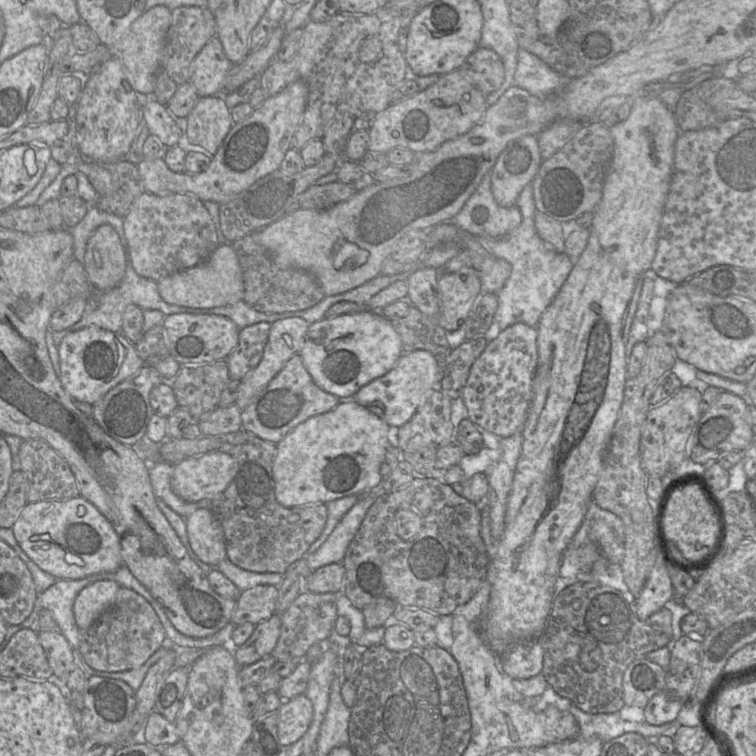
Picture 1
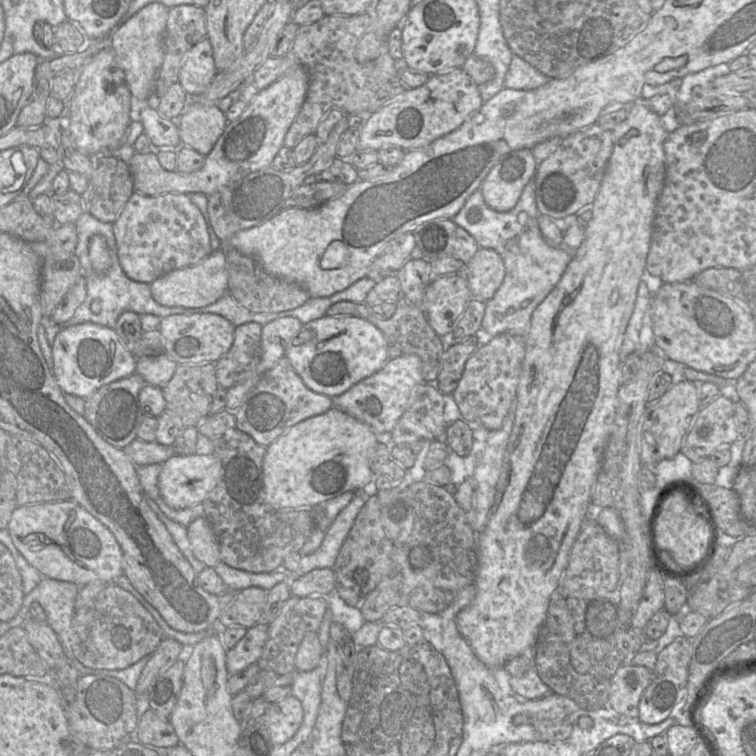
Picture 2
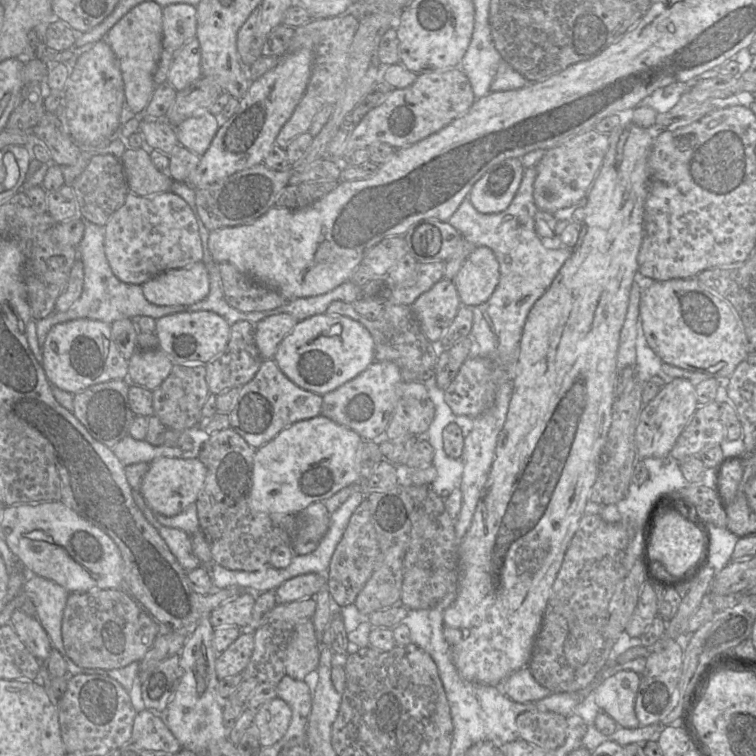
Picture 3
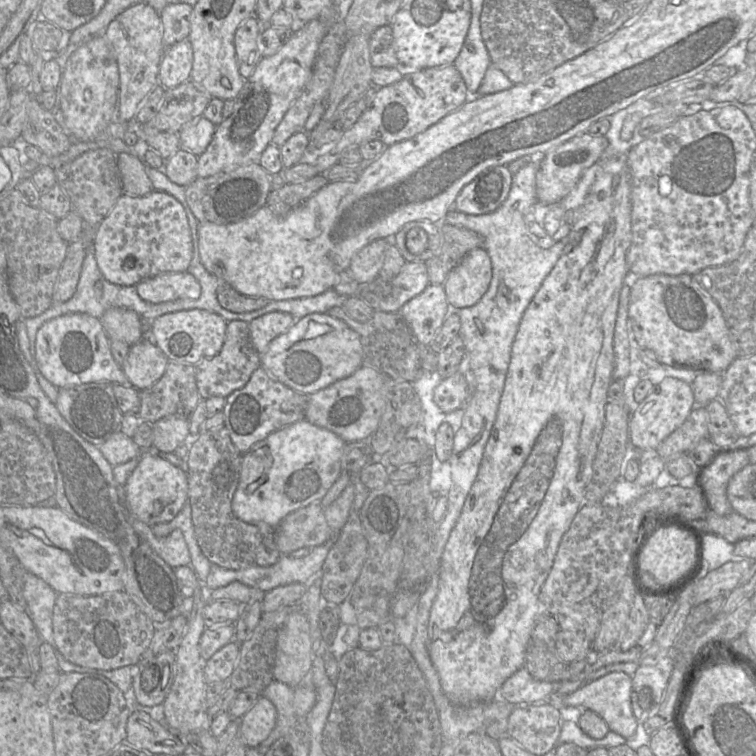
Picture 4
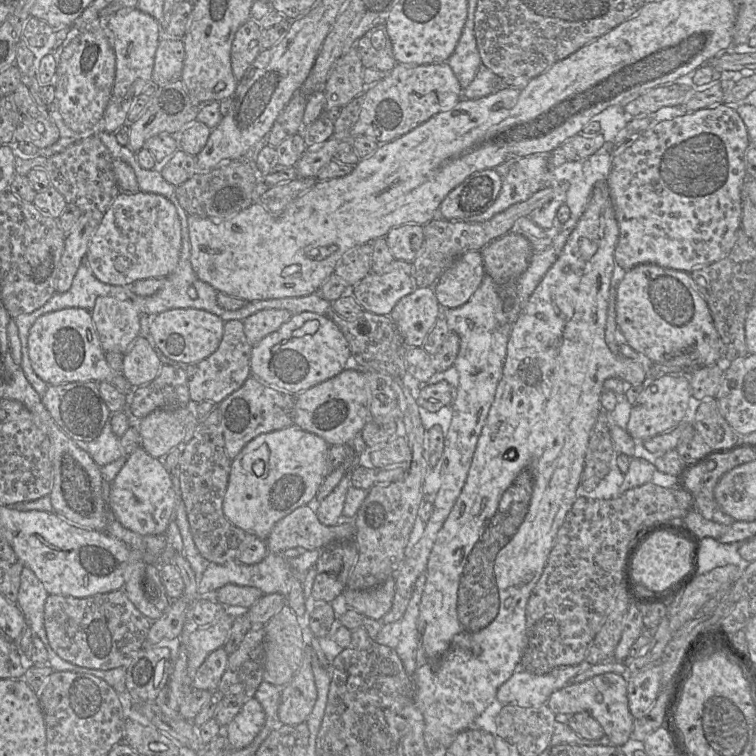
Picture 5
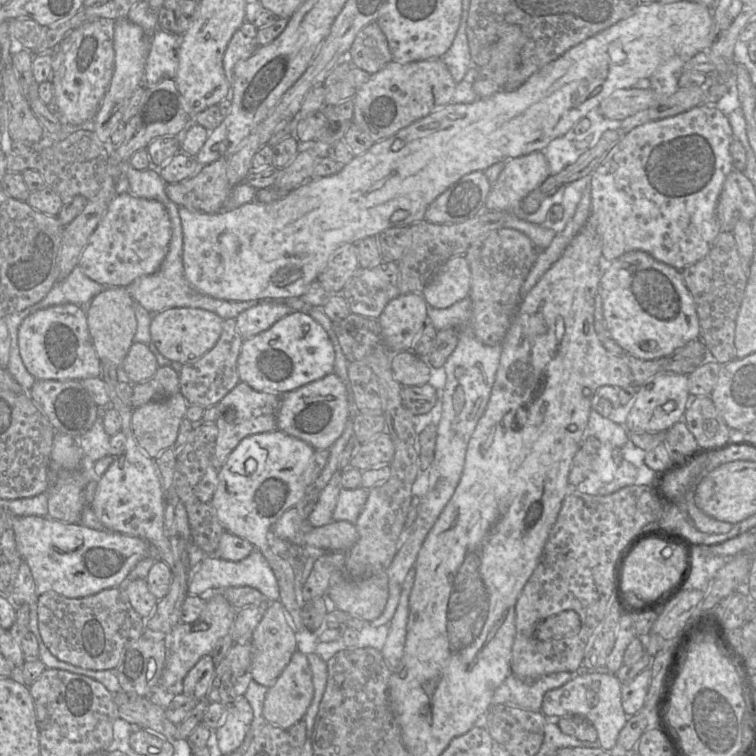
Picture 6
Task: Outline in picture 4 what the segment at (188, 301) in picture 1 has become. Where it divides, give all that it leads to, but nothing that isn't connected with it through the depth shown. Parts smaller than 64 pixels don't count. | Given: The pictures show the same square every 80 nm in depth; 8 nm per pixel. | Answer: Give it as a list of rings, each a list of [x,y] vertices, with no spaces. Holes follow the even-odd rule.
[[[189,272],[156,275],[135,285],[138,295],[146,302],[163,303],[177,299],[198,299],[201,286]]]

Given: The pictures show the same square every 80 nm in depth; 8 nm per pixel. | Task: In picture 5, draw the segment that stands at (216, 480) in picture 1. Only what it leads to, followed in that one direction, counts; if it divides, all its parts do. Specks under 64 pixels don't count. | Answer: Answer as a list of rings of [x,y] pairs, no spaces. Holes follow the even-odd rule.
[[[139,447],[127,456],[125,464],[110,483],[108,503],[114,518],[126,529],[142,536],[161,535],[166,532],[177,508],[177,495],[172,473],[162,460]]]

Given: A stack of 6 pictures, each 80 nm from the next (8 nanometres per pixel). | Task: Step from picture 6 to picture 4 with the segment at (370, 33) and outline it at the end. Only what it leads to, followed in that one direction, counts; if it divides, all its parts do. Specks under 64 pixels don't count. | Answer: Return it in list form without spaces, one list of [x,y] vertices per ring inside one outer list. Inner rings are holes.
[[[391,25],[380,26],[370,34],[369,51],[370,62],[374,68],[399,66]]]

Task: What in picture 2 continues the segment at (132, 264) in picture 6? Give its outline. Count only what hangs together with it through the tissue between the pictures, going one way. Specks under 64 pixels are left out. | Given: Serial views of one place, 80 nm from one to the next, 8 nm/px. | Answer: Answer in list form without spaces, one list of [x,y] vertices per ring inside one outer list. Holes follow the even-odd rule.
[[[134,192],[112,226],[120,266],[136,282],[150,284],[172,270],[199,263],[213,251],[208,222],[187,194],[145,196]]]

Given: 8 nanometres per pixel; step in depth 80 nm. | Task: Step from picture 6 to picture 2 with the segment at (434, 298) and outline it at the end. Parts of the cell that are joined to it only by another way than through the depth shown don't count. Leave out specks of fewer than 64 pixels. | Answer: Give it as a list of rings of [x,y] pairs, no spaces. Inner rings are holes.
[[[479,248],[462,270],[468,281],[472,298],[490,300],[505,277],[502,257],[493,249]]]

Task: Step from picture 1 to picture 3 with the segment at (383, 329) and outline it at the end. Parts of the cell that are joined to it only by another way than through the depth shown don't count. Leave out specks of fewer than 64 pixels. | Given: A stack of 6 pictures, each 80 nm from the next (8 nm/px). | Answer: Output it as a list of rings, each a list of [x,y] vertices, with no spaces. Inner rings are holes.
[[[318,314],[298,321],[278,345],[273,358],[299,387],[324,395],[364,371],[374,359],[374,341],[358,321],[342,315]]]

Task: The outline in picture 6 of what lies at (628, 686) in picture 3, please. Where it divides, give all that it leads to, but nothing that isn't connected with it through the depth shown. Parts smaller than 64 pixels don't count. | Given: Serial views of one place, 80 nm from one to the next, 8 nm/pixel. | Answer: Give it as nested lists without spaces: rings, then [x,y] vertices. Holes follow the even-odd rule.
[[[580,672],[563,686],[552,689],[543,697],[541,712],[547,717],[581,716],[589,720],[598,734],[598,742],[604,750],[616,746],[618,735],[625,726],[628,716],[621,701],[622,684],[610,672]]]

